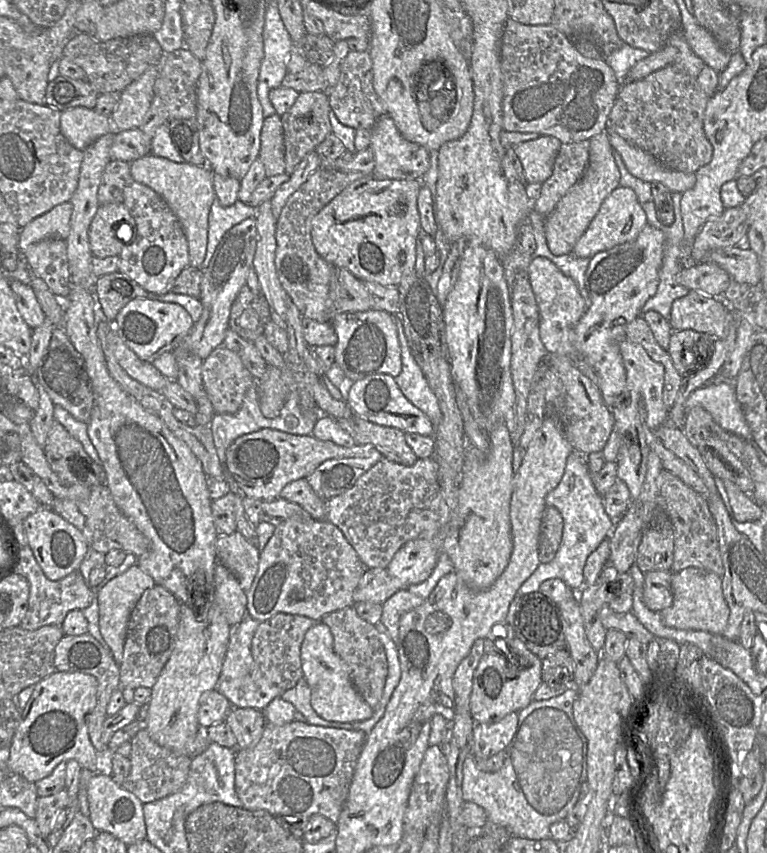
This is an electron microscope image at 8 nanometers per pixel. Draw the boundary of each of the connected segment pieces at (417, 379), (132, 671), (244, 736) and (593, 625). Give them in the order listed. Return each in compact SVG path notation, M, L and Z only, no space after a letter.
M398 314L394 315L399 329L397 333L402 359L402 371L395 377L395 381L405 397L422 410L436 428L440 424L442 415L438 398L412 354L406 336L404 336L402 323Z
M163 586L144 591L133 608L127 626L120 670L120 685L130 689L152 688L174 649L181 603Z
M232 707L224 721L237 740L237 749L254 746L261 738L267 719L264 710Z
M608 561L594 584L586 585L586 583L584 583L580 588L573 590L575 590L575 598L580 605L586 636L592 647L601 653L605 644L607 629L600 620L599 612L605 606L617 612L631 611L634 599L633 578L627 572L618 571Z

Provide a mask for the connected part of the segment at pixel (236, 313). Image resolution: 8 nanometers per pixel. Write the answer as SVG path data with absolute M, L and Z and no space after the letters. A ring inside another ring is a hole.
M244 285L231 306L228 329L254 342L263 334L269 321L270 312L264 296L253 293Z

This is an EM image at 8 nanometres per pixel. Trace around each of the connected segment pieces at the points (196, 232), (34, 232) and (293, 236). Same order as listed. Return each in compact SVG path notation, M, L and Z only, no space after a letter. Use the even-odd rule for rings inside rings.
M150 153L130 163L131 178L158 193L177 217L188 243L190 266L200 268L207 251L208 219L216 200L213 187L214 172L208 166L176 163Z
M64 202L31 220L20 229L18 242L20 253L24 253L30 245L43 239L66 240L70 232L72 212L72 203Z
M320 167L289 197L276 219L275 267L277 275L282 287L303 318L330 322L339 313L377 310L364 281L348 270L326 262L317 253L311 238L312 222L315 216L348 185L363 178L364 175L360 172ZM333 280L337 280L341 288L341 296L335 300L331 300L329 296Z

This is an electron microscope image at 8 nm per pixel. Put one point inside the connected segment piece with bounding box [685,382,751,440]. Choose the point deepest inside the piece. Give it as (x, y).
(719, 399)

